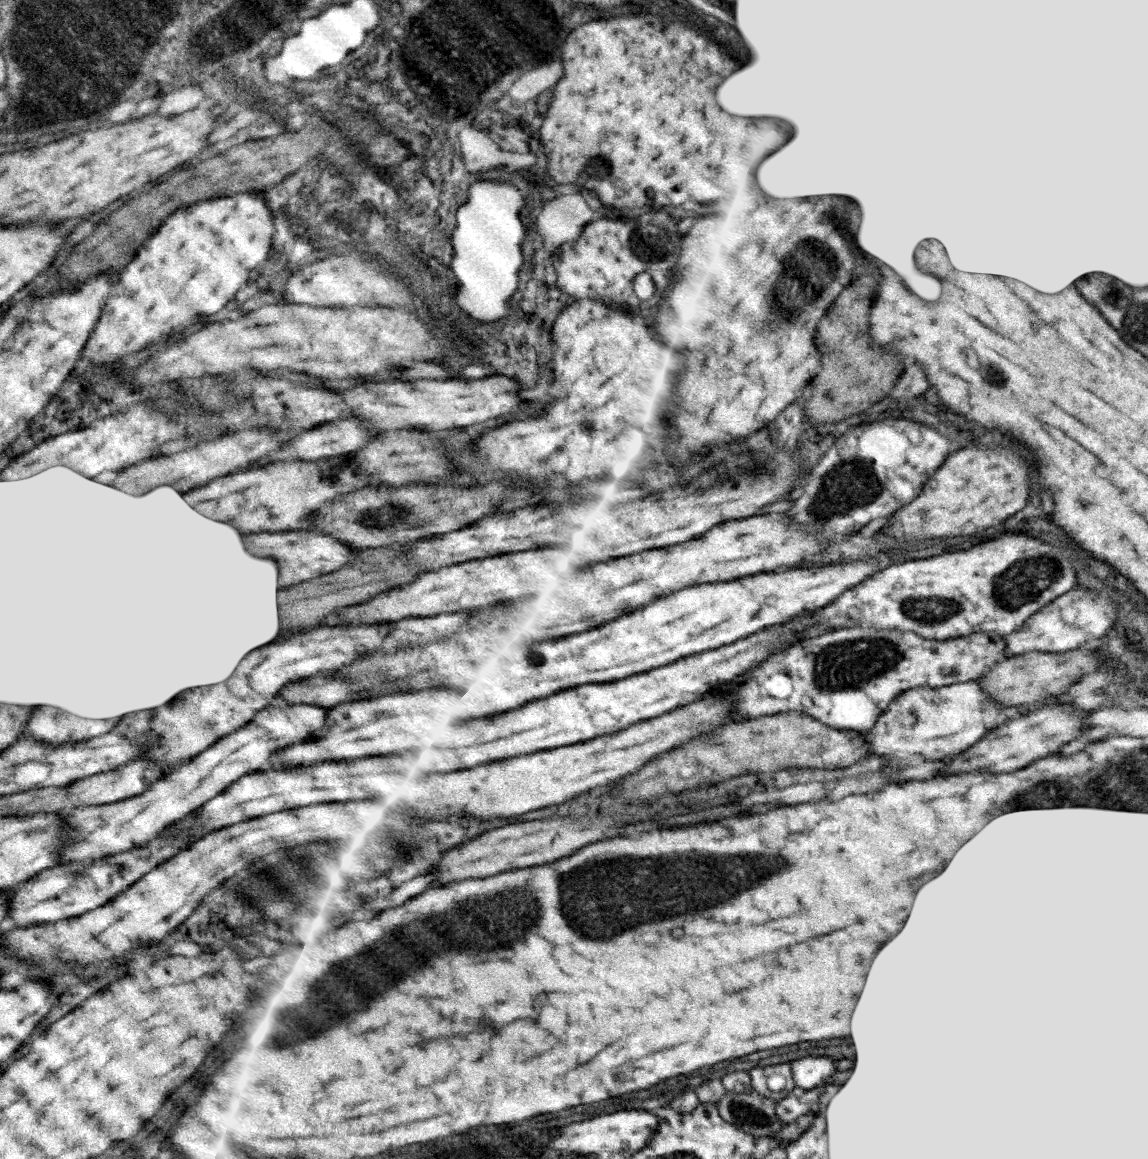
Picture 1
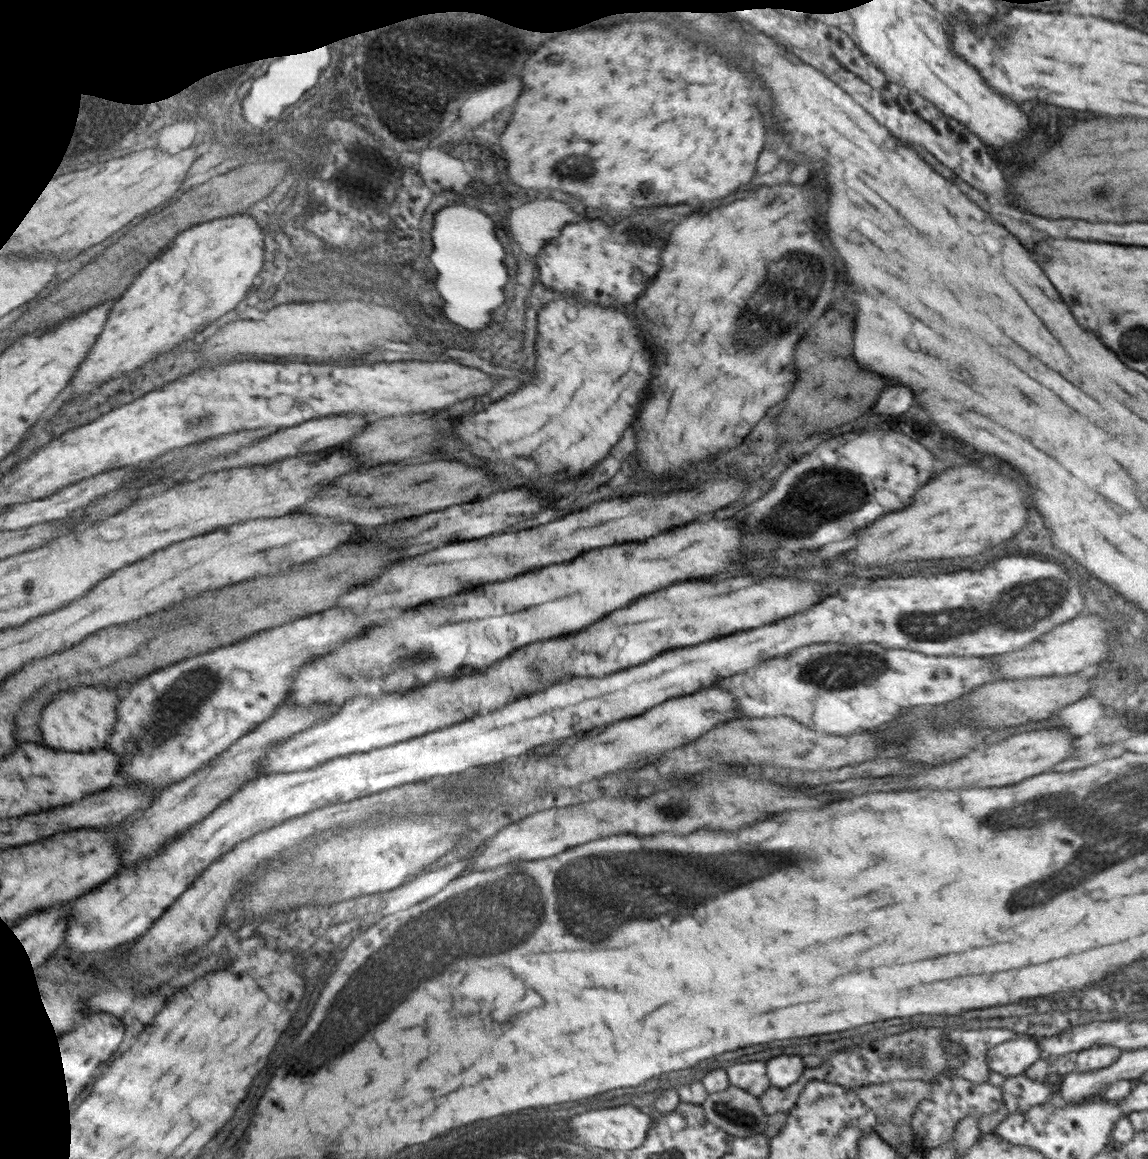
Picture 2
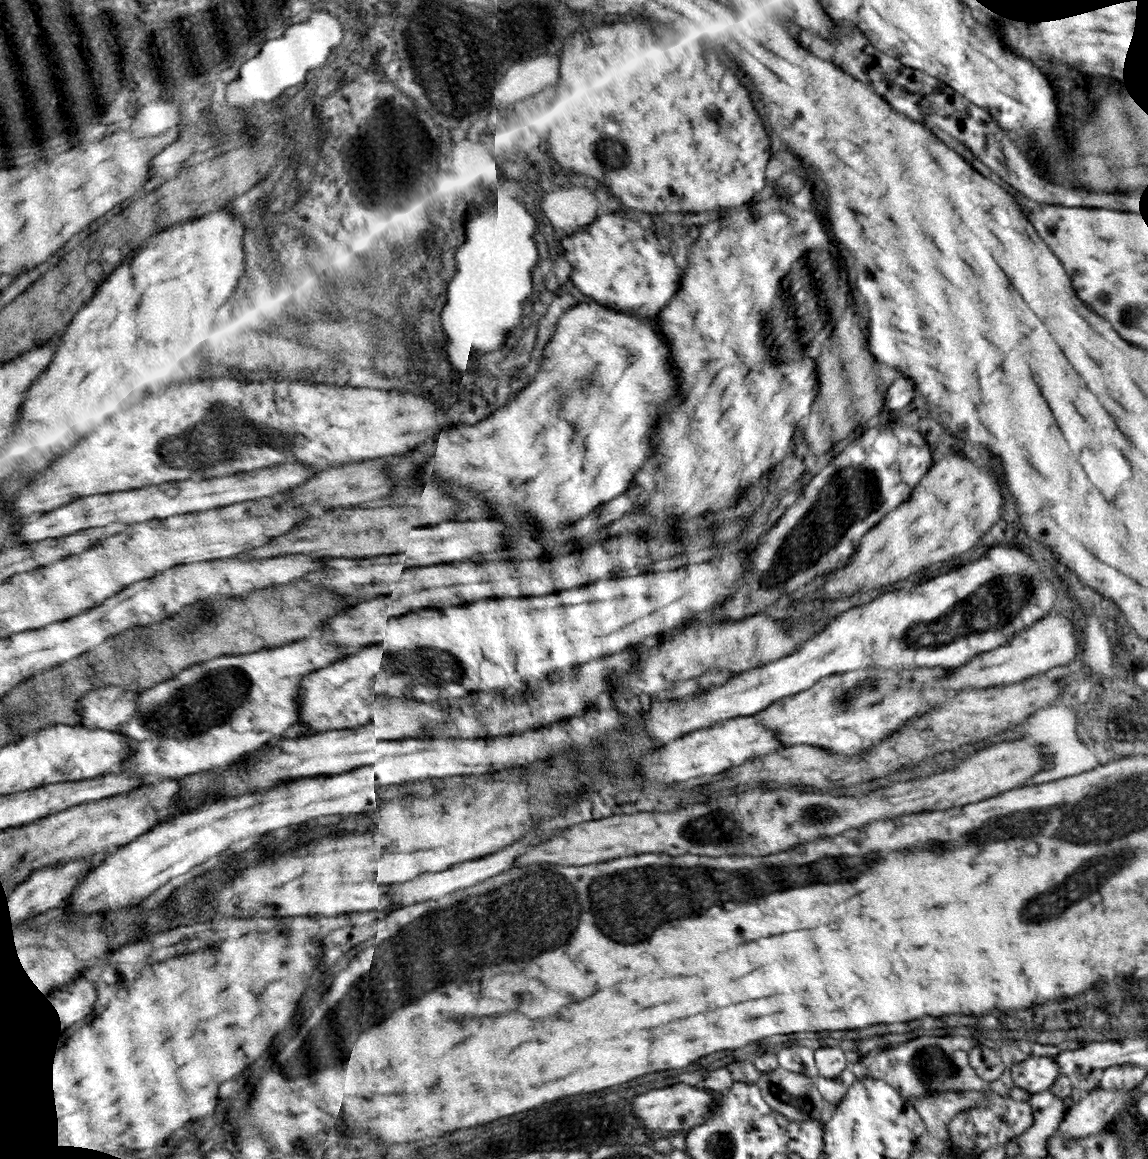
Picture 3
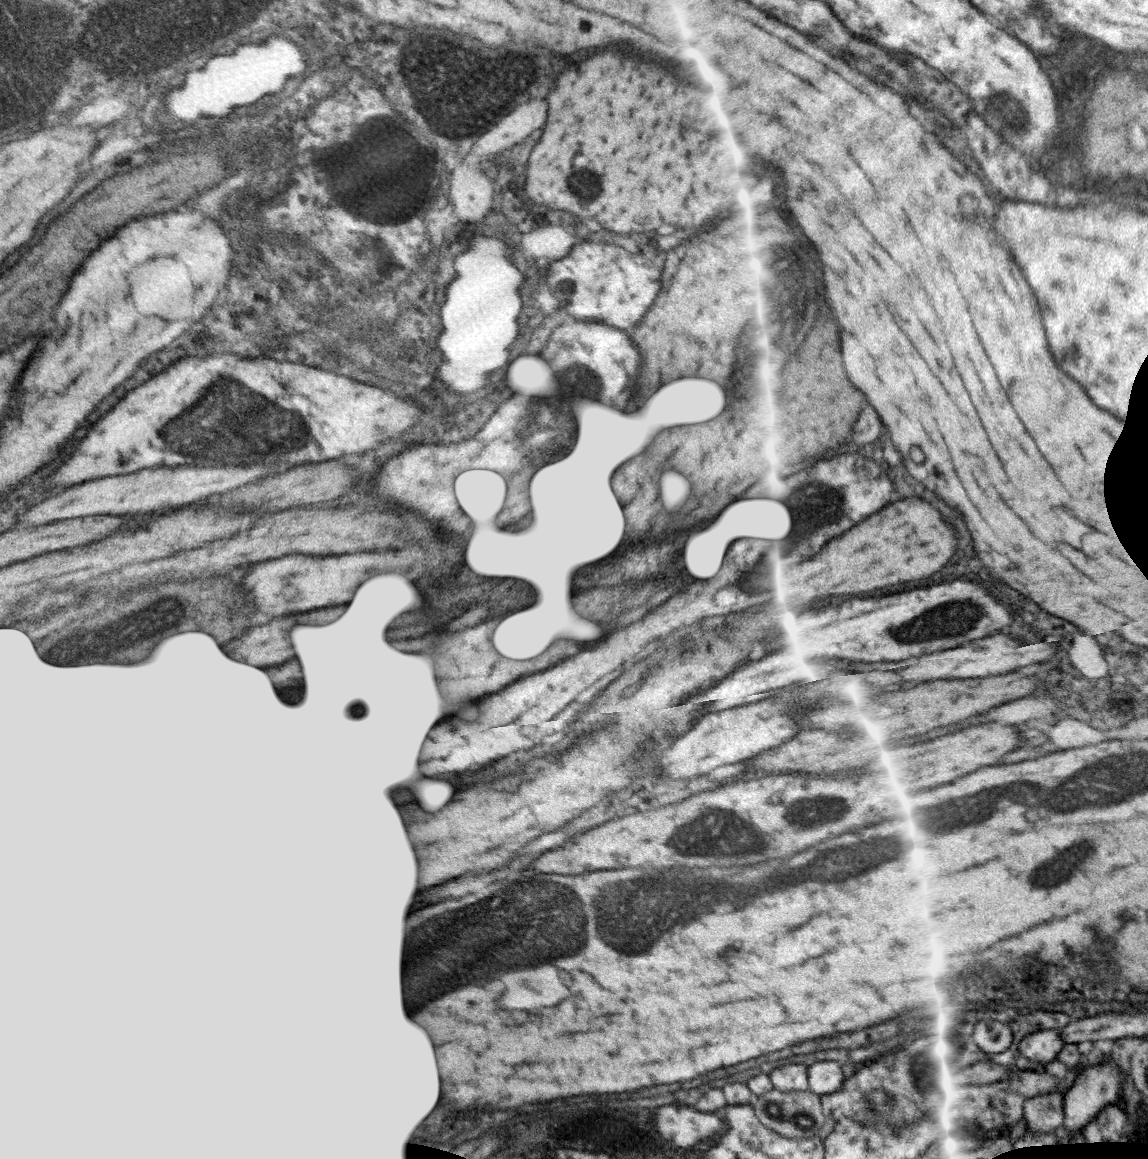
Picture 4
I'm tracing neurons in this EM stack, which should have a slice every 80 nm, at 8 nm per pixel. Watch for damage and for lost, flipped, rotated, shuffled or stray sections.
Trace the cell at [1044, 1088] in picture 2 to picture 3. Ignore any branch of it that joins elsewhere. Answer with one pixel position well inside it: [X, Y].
[1046, 1110]

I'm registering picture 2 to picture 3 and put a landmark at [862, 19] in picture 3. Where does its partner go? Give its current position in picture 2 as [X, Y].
[852, 29]

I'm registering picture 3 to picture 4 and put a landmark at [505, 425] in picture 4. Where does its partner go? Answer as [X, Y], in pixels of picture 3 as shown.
[513, 413]

